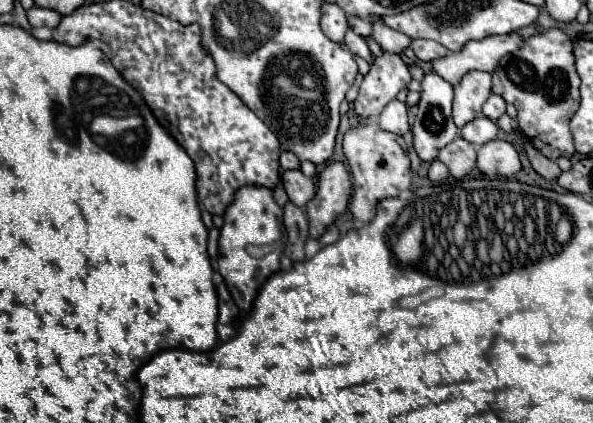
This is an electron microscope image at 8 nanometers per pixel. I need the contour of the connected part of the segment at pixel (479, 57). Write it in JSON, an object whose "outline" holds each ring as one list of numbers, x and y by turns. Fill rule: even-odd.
{"outline":[[518,33,492,35,486,39,468,43,468,47,464,47,464,51,460,51,460,53,450,53,444,59,432,61,432,67,434,67,434,73,448,79,448,83,458,83,464,77,464,73,468,73,472,69,494,71,496,63,506,53,520,49,524,43,526,43,526,39]]}

